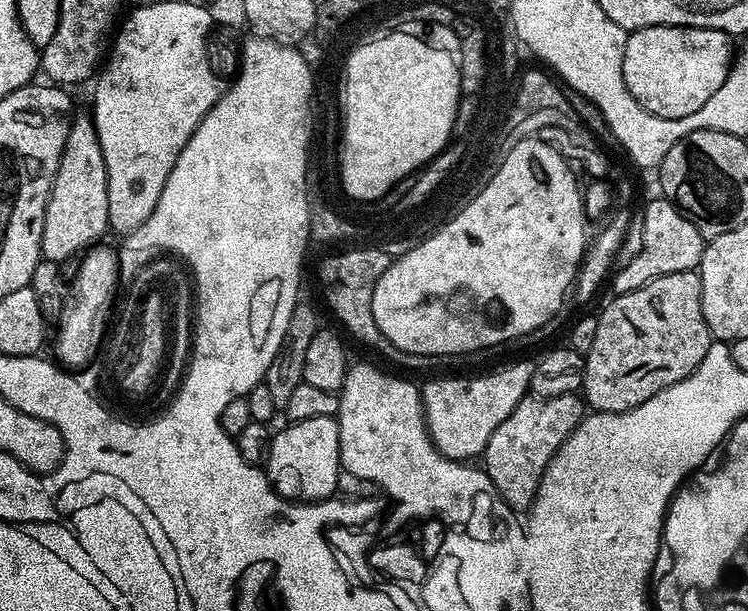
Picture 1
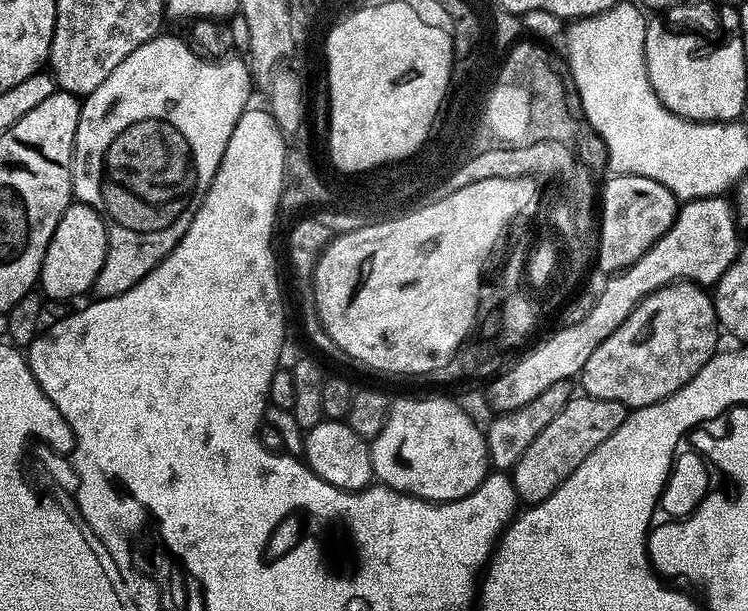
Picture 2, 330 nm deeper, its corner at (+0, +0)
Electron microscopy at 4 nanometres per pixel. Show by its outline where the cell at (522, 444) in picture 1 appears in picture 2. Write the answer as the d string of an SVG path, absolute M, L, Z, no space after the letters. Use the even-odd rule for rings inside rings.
M583 394L574 396L557 418L542 430L540 440L545 446L541 454L535 454L542 446L540 440L535 440L512 469L517 497L530 506L548 498L622 424L627 413L622 403L590 399Z

